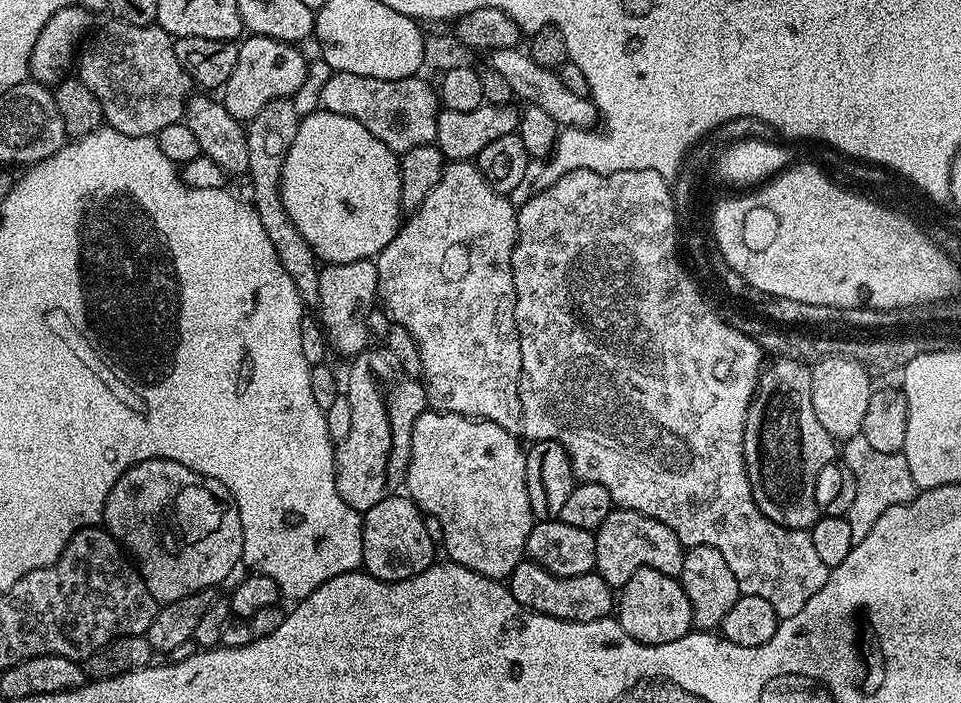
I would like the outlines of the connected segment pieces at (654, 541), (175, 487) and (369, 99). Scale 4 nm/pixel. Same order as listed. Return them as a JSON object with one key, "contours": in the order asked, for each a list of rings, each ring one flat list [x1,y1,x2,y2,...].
{"contours":[[[616,508,606,518,606,522,602,522,602,526,596,529,595,534,595,571,614,590,623,588,626,582,630,582,630,574,634,574,643,568,653,568,662,574,674,577,679,577,680,571,682,571,682,562,684,561,684,553,686,551,685,545,680,543,679,538,674,534,674,530,670,530,670,526,662,526,662,522,658,522,646,514,638,514,625,508]],[[147,460,132,464,130,470,126,470,126,474,122,474,122,478,118,478,118,482,114,482,114,490,110,490,110,494,106,498,102,524,114,539,120,541,125,553,134,561,137,573,146,582,146,590,150,590,150,594,160,606,178,602,178,598,186,598,198,590,220,586,220,583,235,570,236,564,238,568,242,560,242,522,238,518,238,506,234,502,230,490,226,490,226,486,222,486,222,482,218,482,214,478,206,478,178,462]],[[332,72,329,80,320,88,319,107,325,112,342,114,362,122,374,138,386,142,388,149,397,154,414,150,414,146,426,146,436,139,438,114,442,110,435,87,420,80,419,75,401,80,366,78,362,74]]]}

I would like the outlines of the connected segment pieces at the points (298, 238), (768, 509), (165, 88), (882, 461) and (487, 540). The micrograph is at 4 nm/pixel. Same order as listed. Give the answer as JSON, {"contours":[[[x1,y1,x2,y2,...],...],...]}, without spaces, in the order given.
{"contours":[[[291,99,275,100,262,106,262,110,258,110,256,117,247,121,250,166,246,176,247,179,252,179,251,203,255,207,258,218,262,218,262,226,266,226,266,235,269,236,270,242,274,242,278,262,286,266,286,274,290,274,300,299,305,305,316,306,318,305,318,278,321,265,317,261,314,250,306,242,306,238,298,234,298,226,290,222,280,197,282,166,286,162,286,154,290,146,294,146,294,134,298,134,298,126,302,119,302,112,299,112,292,103]],[[783,358,773,359,773,364,763,369,760,374,760,380,756,383,756,393,752,395,752,401,748,407,746,414,746,426,744,427,744,469,748,475,748,481,752,484,752,497,758,506,758,510,762,510,762,514,766,514,766,518,770,518,774,522,778,522,783,528,803,528,811,529,812,523,820,519,822,515,821,505,816,504,816,479,820,476,820,471,831,462,837,459,838,444,832,439,830,434,826,434,826,430,822,430,822,422,818,422,818,418,814,415,814,402,810,394,810,386,812,385,812,370,807,364,801,364,798,360,785,360]],[[113,19,111,23,83,45,78,56,78,78,93,92,94,98,98,98,98,106,102,106,104,124,107,127,122,134,155,138,166,126,179,124,184,120,184,110,194,88,192,79,182,70,178,54,174,54,174,37,159,24,134,26,117,19]],[[862,434,843,441,842,464,850,470,850,474,854,474,856,483,854,502,850,502,850,510,846,514,853,542,866,538,866,534,874,530,874,522,878,522,878,518,882,518,886,510,899,504,908,504,918,495,914,474,910,474,910,466,903,452,882,454,879,450,874,450,874,446,870,446,870,442,866,442]],[[426,410,412,423,412,445,410,446,410,458,408,459,408,471,406,473,407,495,415,502,421,512,438,518,438,522,442,522,442,530,444,531,442,548,443,551,448,551,447,559,453,564,466,566,491,580,503,581,520,565,521,560,525,559,526,538,530,538,530,530,534,523,534,517,530,510,530,498,526,490,526,452,523,447,520,449,520,442,517,437,510,435,506,430,502,430,502,426,498,426,494,422,474,420,470,416,459,416,449,412]]]}

